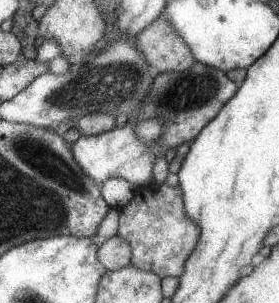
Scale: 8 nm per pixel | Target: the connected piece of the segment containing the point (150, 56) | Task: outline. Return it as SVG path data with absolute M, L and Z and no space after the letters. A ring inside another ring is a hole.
M156 18L134 36L133 41L146 58L147 64L159 74L182 73L188 71L195 62L190 48L175 34L171 23L166 23L163 19Z

